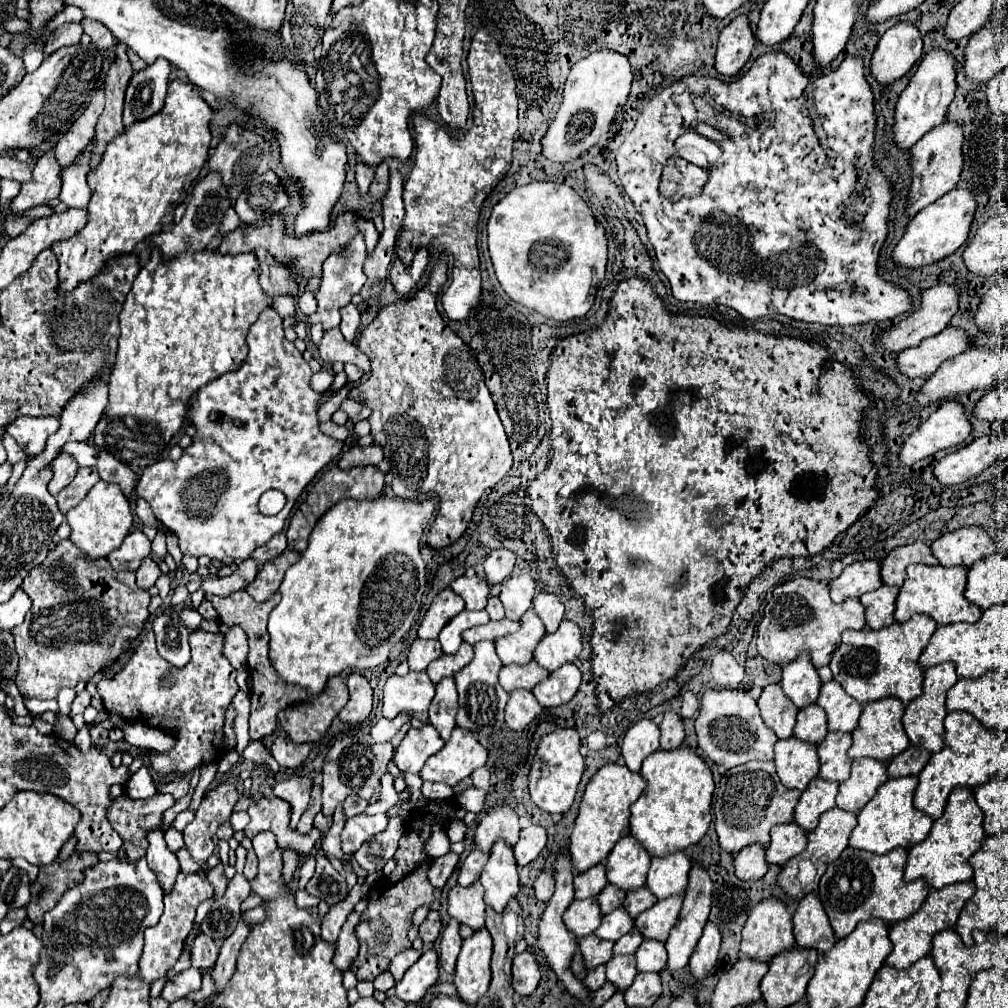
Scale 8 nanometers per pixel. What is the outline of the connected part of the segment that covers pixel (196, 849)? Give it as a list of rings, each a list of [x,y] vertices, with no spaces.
[[[220,784],[218,788],[206,792],[194,820],[182,830],[184,842],[194,860],[208,860],[214,852],[214,834],[220,822],[232,816],[232,806],[238,800],[236,786]]]

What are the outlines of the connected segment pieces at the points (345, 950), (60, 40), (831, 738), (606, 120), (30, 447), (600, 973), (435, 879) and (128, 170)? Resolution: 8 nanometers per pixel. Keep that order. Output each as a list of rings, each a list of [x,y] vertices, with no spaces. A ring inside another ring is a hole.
[[[352,912],[348,916],[348,920],[344,922],[342,932],[338,936],[338,942],[336,942],[336,954],[334,954],[332,962],[342,972],[352,966],[352,962],[356,960],[356,954],[358,954],[358,938],[354,934],[354,928],[356,928],[358,922],[360,922],[360,914]]]
[[[66,22],[62,26],[58,26],[50,38],[46,40],[46,46],[44,46],[44,54],[50,56],[52,52],[56,52],[58,48],[64,48],[64,46],[72,46],[72,44],[78,44],[80,42],[80,36],[82,36],[82,26],[78,22]]]
[[[828,732],[826,738],[818,744],[818,758],[820,758],[820,772],[818,776],[830,782],[844,782],[850,774],[852,760],[848,758],[848,748],[852,744],[850,734],[836,734]]]
[[[604,48],[576,62],[568,74],[562,92],[564,98],[562,106],[540,140],[542,154],[556,164],[566,164],[574,158],[580,158],[586,150],[596,146],[600,136],[610,130],[616,112],[626,104],[630,84],[632,84],[630,62],[622,54],[614,54],[612,50]]]
[[[18,416],[12,422],[4,426],[6,434],[10,434],[20,448],[26,454],[40,454],[44,450],[44,442],[50,434],[54,434],[60,426],[60,420],[50,416],[50,418],[32,418],[32,416]]]
[[[598,966],[596,970],[588,970],[588,974],[586,974],[586,978],[584,978],[584,986],[586,986],[590,992],[598,990],[600,986],[604,986],[604,982],[606,982],[606,978],[604,978],[604,966]]]
[[[448,852],[440,858],[434,858],[430,862],[430,870],[428,870],[430,884],[436,888],[442,888],[446,884],[446,880],[450,878],[450,874],[454,872],[456,864],[458,864],[458,854],[452,854],[452,852]]]
[[[172,80],[168,84],[166,102],[160,110],[160,114],[154,114],[142,122],[134,122],[132,126],[126,126],[122,134],[112,138],[102,154],[100,164],[94,172],[88,174],[88,186],[92,190],[92,198],[88,204],[88,222],[86,226],[74,234],[68,240],[60,240],[52,244],[52,252],[58,256],[60,270],[60,290],[74,290],[80,282],[94,278],[104,264],[120,254],[132,252],[136,244],[140,244],[146,236],[162,232],[162,220],[172,218],[172,208],[182,202],[182,196],[186,188],[192,188],[192,184],[198,180],[200,170],[206,164],[208,150],[210,150],[210,122],[212,122],[212,108],[204,100],[202,92],[192,86],[190,82]]]

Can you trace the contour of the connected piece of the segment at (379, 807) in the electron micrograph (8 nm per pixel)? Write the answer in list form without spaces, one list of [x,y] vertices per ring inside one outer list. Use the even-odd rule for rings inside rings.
[[[386,772],[381,778],[381,790],[377,801],[368,806],[365,813],[373,815],[377,813],[386,813],[393,807],[401,798],[402,800],[410,800],[410,790],[406,788],[402,794],[397,793],[393,786],[393,776]]]

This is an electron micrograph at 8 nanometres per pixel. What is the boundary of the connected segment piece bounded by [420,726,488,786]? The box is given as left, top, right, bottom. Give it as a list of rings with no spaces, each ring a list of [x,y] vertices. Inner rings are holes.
[[[456,726],[444,748],[426,760],[420,776],[428,782],[444,782],[448,786],[456,786],[476,768],[484,766],[486,758],[486,748],[468,730]]]

